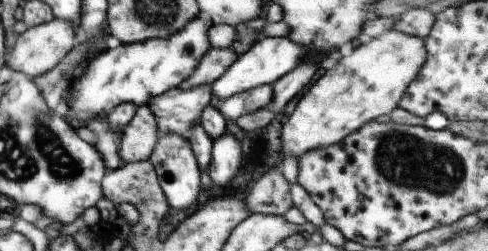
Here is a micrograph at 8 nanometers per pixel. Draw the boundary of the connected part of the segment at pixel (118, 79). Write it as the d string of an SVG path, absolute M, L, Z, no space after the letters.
M194 16L182 29L168 38L154 37L147 41L106 48L98 56L86 62L83 73L70 80L62 98L68 111L65 120L74 130L92 117L105 117L120 102L133 102L137 107L146 105L150 97L178 87L185 81L202 55L211 47L207 30L209 24Z

